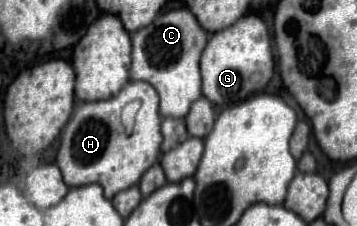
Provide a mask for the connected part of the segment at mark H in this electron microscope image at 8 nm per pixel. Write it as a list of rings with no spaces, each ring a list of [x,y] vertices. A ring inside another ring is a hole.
[[[129,81],[115,97],[95,103],[79,103],[61,133],[61,145],[57,151],[57,167],[63,173],[67,187],[97,183],[103,187],[105,197],[113,199],[123,189],[139,183],[141,175],[157,161],[161,145],[161,115],[155,89],[145,81]],[[129,101],[141,101],[141,109],[135,119],[131,135],[125,133],[121,123],[121,109]]]

